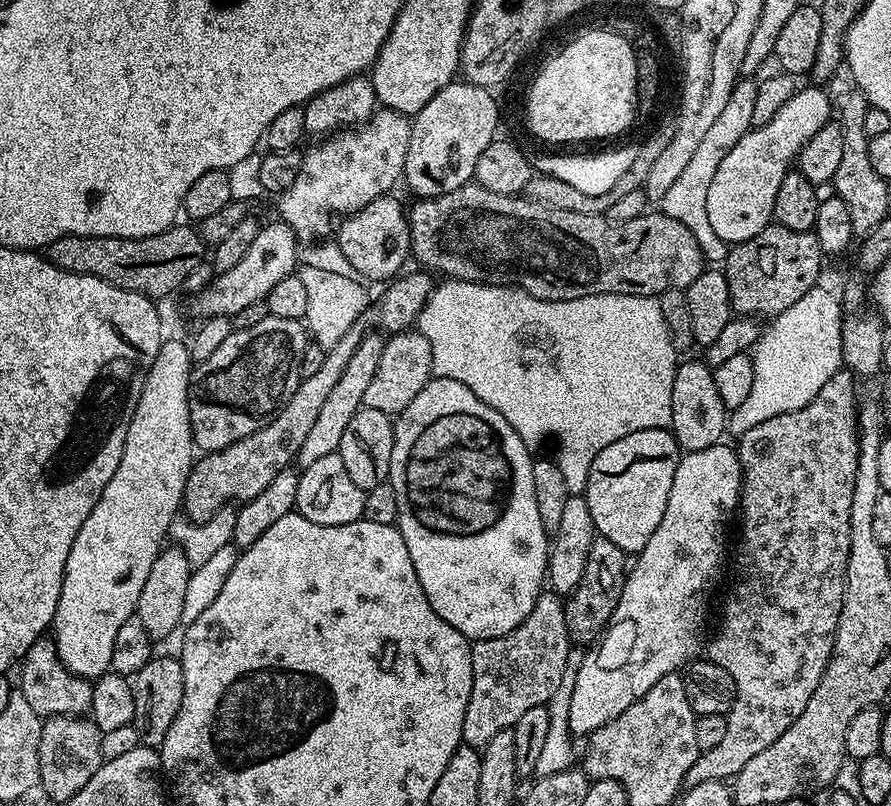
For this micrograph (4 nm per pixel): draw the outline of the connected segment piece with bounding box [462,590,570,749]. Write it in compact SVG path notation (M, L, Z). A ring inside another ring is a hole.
M551 590L541 591L534 602L534 610L526 614L526 618L510 634L502 634L498 638L478 640L472 644L472 689L470 702L466 706L466 718L462 722L463 743L472 748L483 749L494 734L512 729L526 714L526 710L534 710L534 706L545 706L551 695L561 685L565 672L567 656L570 649L570 637L566 618L564 617L564 600Z

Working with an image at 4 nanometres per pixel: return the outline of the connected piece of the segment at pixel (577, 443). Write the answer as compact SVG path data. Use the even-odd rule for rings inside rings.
M448 278L443 283L441 288L439 285L433 289L433 294L420 312L418 321L419 332L430 342L433 373L437 377L445 376L462 382L462 386L474 390L474 394L478 394L478 398L482 398L486 406L498 410L498 414L502 414L502 418L506 418L506 422L514 426L518 438L522 438L522 442L528 449L548 448L547 455L558 466L558 470L562 470L562 478L566 478L569 493L583 493L590 474L590 466L594 466L594 458L598 458L598 454L602 454L602 450L606 450L610 442L618 442L618 438L626 438L626 434L634 434L638 430L665 428L671 425L673 384L678 353L666 330L666 322L662 319L660 301L657 297L611 292L569 300L539 300L531 296L529 292L525 292L523 288L509 286L504 282L477 282Z

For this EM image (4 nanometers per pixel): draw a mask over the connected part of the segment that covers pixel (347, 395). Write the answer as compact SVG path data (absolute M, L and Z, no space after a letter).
M369 334L362 338L358 350L354 350L354 355L350 358L350 363L346 365L342 378L338 378L334 391L326 397L322 411L318 414L318 422L314 422L314 427L310 429L306 442L302 442L302 450L298 450L294 458L301 469L314 466L314 462L318 462L318 458L326 458L326 454L339 452L342 433L346 431L350 418L354 418L354 414L363 405L366 386L370 386L370 382L374 379L374 370L378 370L378 358L382 358L384 341L383 335Z

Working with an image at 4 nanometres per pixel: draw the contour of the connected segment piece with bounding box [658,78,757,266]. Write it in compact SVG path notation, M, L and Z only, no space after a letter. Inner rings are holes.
M744 78L737 83L736 88L730 94L730 102L726 102L726 107L722 109L722 114L718 114L718 119L710 125L710 131L703 136L702 143L698 150L690 157L690 162L682 170L682 176L666 190L666 194L658 202L659 211L666 213L670 218L678 218L694 238L698 238L698 246L704 251L705 261L712 266L723 265L728 256L730 247L729 241L718 238L718 233L714 226L710 226L710 218L706 218L706 193L710 191L710 182L714 182L714 174L718 166L722 166L722 158L738 146L738 142L747 134L752 125L754 111L754 100L757 85Z

